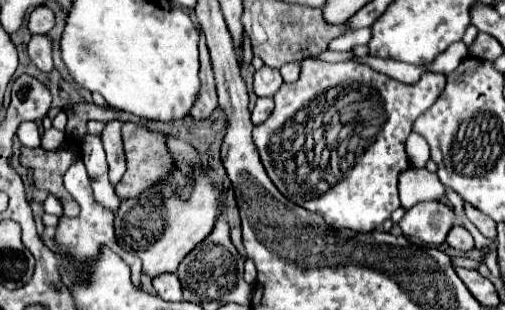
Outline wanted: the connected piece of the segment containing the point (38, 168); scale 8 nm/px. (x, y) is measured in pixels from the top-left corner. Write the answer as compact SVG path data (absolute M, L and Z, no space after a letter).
M67 142L57 152L47 152L43 148L23 148L21 154L21 164L33 170L37 188L51 192L63 204L63 216L79 214L79 204L63 186L63 174L79 156L79 146L75 142Z

